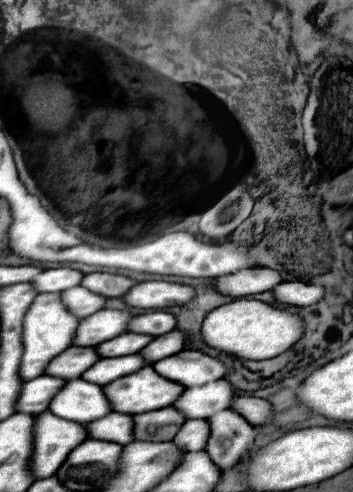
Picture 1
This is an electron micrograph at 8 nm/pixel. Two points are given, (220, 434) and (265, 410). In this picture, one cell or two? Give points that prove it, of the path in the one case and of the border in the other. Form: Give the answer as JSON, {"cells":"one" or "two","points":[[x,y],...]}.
{"cells":"two","points":[[230,407],[230,409],[235,409],[240,415],[243,415],[253,426],[256,427]]}

